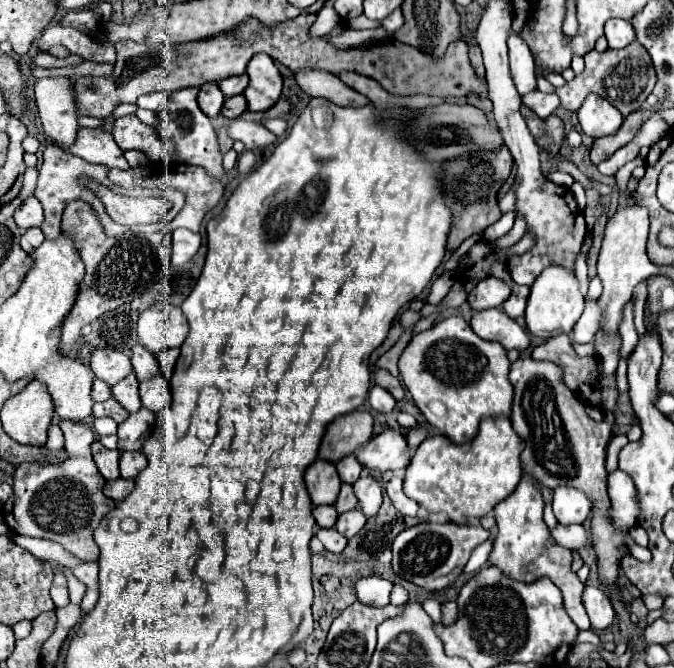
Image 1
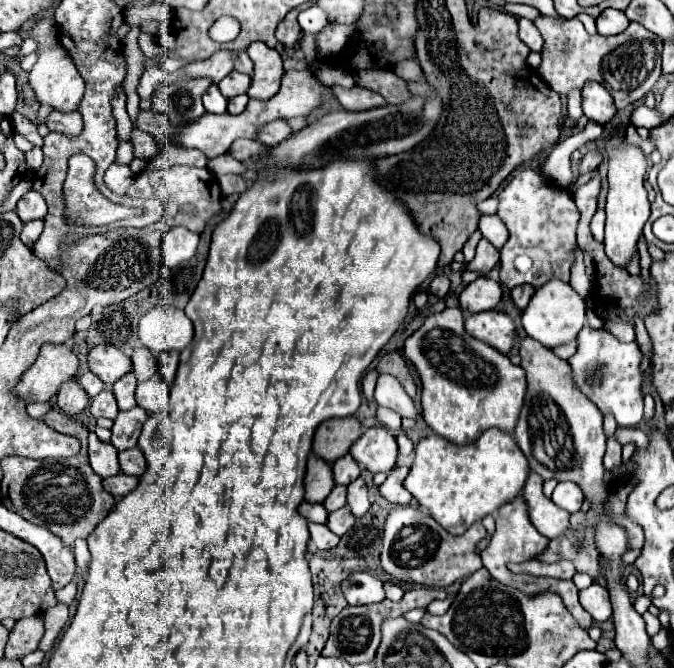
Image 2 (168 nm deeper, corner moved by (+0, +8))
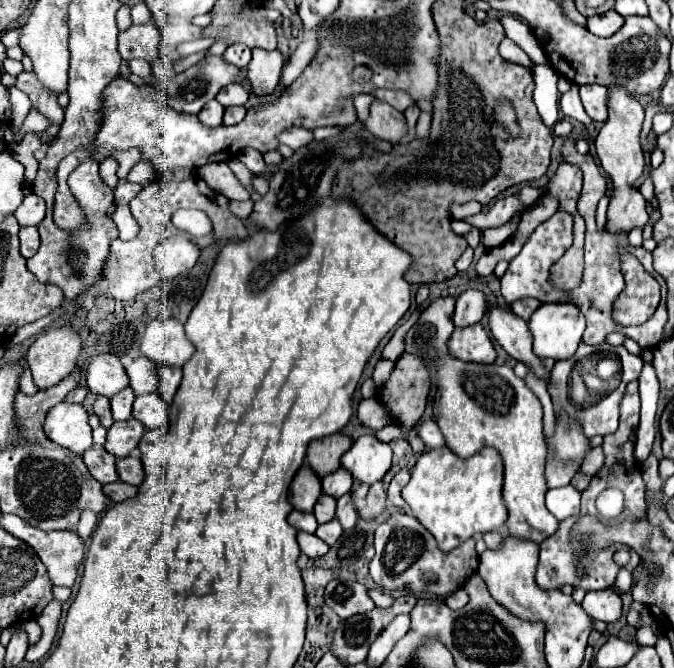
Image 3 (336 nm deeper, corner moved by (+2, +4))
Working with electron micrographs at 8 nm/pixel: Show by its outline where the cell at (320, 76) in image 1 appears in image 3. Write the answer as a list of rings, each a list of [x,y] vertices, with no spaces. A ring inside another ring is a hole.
[[[372,100],[370,104],[370,114],[364,120],[364,128],[374,134],[380,140],[388,140],[392,144],[400,142],[406,136],[406,122],[404,122],[404,114],[394,110],[390,104],[380,102],[380,100]]]

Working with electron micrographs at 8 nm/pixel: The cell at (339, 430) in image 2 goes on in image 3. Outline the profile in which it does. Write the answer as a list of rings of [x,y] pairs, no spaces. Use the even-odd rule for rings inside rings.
[[[340,432],[312,440],[308,446],[306,460],[318,476],[326,476],[340,468],[340,458],[344,456],[346,450],[350,450],[352,442],[354,440],[350,436],[344,436]]]

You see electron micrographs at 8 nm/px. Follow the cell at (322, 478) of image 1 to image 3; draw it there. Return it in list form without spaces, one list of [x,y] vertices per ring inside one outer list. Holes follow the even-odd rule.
[[[304,464],[290,486],[290,504],[296,510],[302,512],[312,512],[316,500],[322,494],[322,480],[320,476],[316,476],[316,472],[312,472],[312,468],[308,464]]]

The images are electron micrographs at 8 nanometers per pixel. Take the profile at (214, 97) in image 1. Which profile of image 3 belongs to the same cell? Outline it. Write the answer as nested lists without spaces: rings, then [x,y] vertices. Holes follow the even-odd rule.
[[[210,100],[210,102],[200,110],[198,118],[200,118],[200,122],[202,122],[204,126],[214,128],[214,126],[220,126],[220,124],[222,124],[222,114],[224,114],[224,108],[220,108],[220,102]]]

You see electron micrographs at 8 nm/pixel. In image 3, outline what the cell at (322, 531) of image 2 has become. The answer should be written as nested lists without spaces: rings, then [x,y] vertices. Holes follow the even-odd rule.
[[[298,532],[298,544],[300,544],[300,550],[310,558],[324,556],[328,552],[328,548],[330,548],[316,534],[306,534],[306,532]]]

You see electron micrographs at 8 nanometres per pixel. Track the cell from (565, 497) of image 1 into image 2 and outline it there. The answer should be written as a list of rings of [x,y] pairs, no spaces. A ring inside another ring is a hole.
[[[558,482],[558,486],[552,492],[552,502],[564,508],[566,512],[578,512],[584,502],[584,494],[574,482]]]

